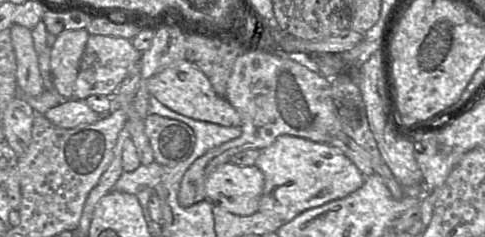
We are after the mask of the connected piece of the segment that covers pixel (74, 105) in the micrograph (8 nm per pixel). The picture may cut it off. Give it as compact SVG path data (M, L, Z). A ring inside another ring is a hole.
M76 98L50 108L44 116L55 126L65 129L81 124L93 124L100 119L99 114L92 110L85 100Z

